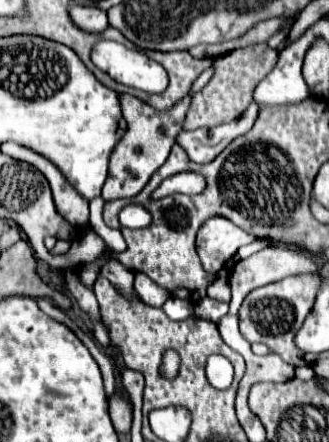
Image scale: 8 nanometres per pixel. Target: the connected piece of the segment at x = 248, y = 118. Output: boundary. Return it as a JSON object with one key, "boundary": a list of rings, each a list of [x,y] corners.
{"boundary":[[[252,103],[242,117],[232,123],[218,125],[212,129],[194,129],[194,131],[180,131],[176,135],[176,143],[184,147],[190,161],[194,163],[208,163],[218,153],[222,153],[236,137],[248,133],[258,117],[258,105]]]}

